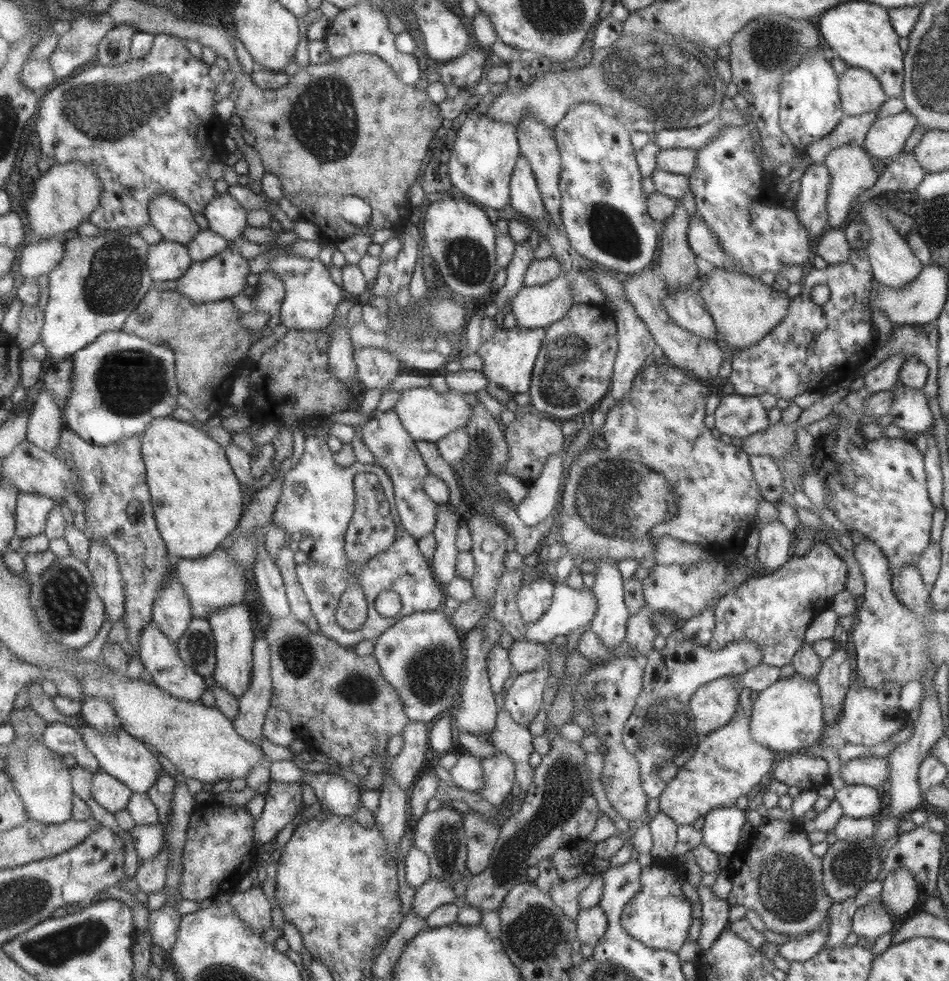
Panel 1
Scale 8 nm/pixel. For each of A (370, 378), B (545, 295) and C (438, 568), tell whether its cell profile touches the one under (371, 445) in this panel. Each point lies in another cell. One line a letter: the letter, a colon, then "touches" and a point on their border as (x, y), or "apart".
A: apart
B: apart
C: touches (434, 519)

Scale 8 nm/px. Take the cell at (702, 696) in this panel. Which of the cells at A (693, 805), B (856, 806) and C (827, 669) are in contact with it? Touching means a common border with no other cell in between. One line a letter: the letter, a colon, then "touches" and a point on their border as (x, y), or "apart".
A: touches (731, 716)
B: apart
C: apart

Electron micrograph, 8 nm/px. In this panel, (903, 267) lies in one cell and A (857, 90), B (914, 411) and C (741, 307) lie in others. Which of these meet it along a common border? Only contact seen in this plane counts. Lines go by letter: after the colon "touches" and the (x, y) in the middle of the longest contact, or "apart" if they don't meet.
A: apart
B: apart
C: apart

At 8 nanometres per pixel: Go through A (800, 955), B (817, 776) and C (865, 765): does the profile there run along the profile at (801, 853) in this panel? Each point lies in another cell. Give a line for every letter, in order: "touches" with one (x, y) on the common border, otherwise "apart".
A: touches (813, 930)
B: apart
C: apart

